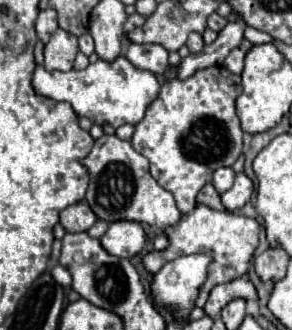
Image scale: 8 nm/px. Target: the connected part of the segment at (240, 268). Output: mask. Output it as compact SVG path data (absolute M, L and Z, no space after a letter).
M198 204L194 208L194 212L190 216L182 216L182 220L174 226L174 228L166 228L164 234L170 240L168 250L164 252L150 252L144 256L144 266L150 274L158 272L158 268L178 256L184 254L204 254L210 252L212 254L212 264L210 264L210 276L206 280L206 284L202 286L202 292L196 300L196 306L204 306L204 302L208 300L208 294L214 286L218 284L226 284L232 282L240 276L246 274L248 264L252 260L254 250L258 248L258 232L260 232L260 224L254 218L246 218L240 214L232 214L232 212L218 212L212 208L206 208L202 204Z

